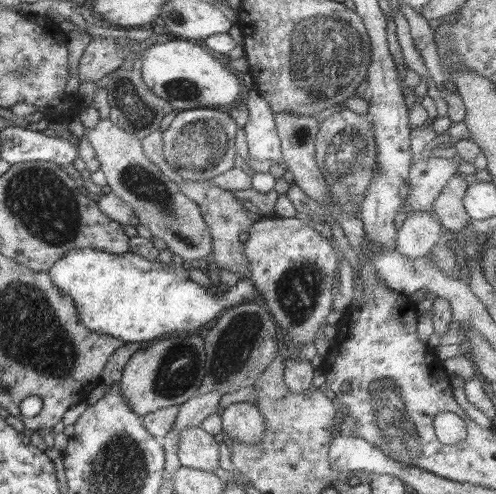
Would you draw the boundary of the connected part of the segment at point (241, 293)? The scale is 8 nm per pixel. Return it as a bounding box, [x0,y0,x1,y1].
[48,247,258,344]

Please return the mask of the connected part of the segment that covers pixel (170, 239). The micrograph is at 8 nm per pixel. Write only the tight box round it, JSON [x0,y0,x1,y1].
[83,118,213,261]

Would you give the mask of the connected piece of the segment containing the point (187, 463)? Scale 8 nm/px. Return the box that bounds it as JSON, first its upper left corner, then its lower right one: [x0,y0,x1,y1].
[178,427,220,472]

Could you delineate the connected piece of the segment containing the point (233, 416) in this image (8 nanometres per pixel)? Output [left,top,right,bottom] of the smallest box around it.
[221,402,265,443]

